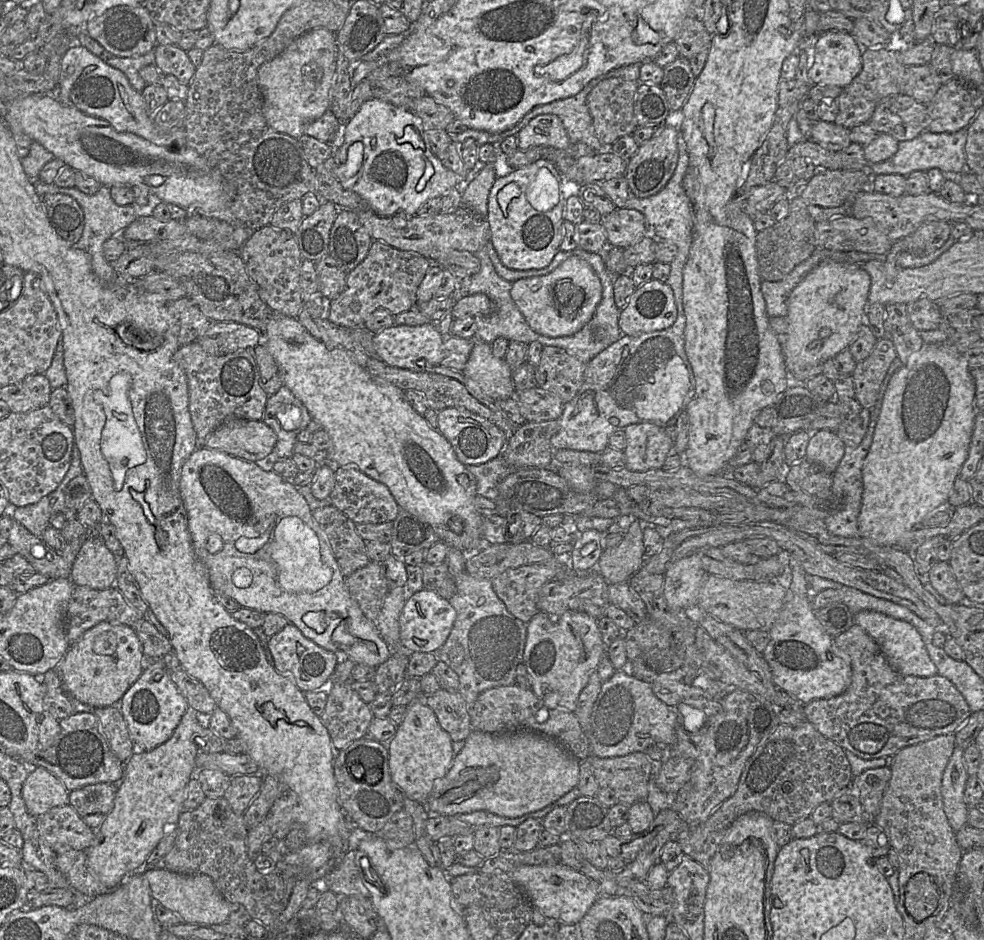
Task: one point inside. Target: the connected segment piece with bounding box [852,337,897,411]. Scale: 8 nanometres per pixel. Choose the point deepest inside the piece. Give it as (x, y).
(868, 375)

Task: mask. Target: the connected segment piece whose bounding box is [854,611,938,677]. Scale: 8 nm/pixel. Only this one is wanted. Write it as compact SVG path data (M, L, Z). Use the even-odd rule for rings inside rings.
M861 611L854 615L855 625L860 626L878 644L893 670L906 676L929 677L938 674L922 636L912 624L875 611Z

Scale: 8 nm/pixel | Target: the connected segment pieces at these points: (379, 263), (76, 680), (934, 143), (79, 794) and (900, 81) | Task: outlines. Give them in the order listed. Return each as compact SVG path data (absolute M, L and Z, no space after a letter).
M373 240L366 258L347 274L343 291L331 300L327 319L333 324L352 329L364 326L366 319L376 309L385 308L393 316L417 306L417 290L433 262L413 251L396 249L382 241Z
M100 622L87 630L67 652L57 670L68 691L93 708L118 704L143 672L142 645L135 630L125 624Z
M967 128L955 133L923 132L911 141L899 142L898 151L890 159L882 163L868 163L868 171L871 177L892 174L907 177L912 172L927 172L930 169L938 169L948 177L953 177L954 175L960 176L967 170L965 154L966 141Z
M97 783L69 792L69 805L93 830L97 830L114 807L117 783Z
M863 49L862 70L852 83L843 88L837 98L839 113L835 123L847 129L868 123L877 104L890 95L904 94L907 67L898 60L898 54L886 49Z

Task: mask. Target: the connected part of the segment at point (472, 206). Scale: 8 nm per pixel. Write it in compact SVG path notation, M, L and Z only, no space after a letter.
M489 161L484 169L470 183L462 188L462 206L481 218L488 216L488 199L491 188L497 178L493 161Z

